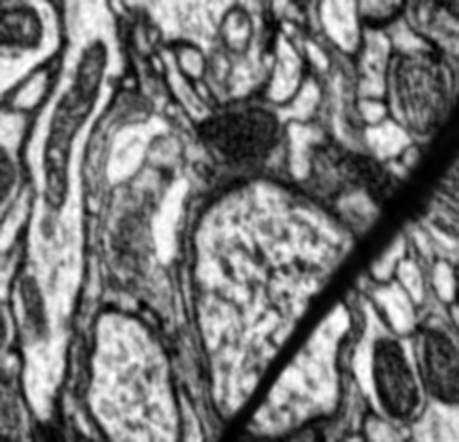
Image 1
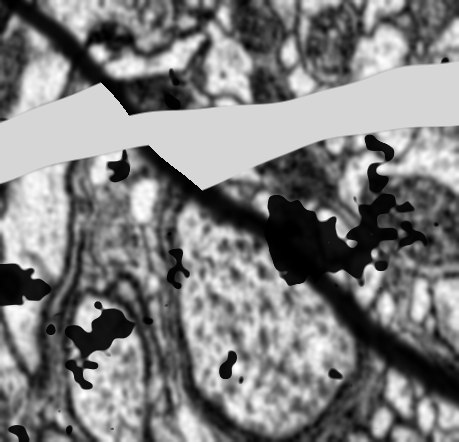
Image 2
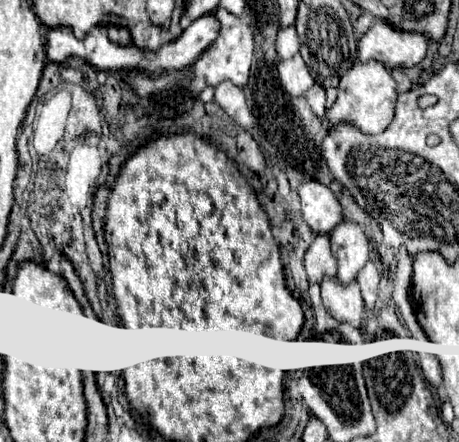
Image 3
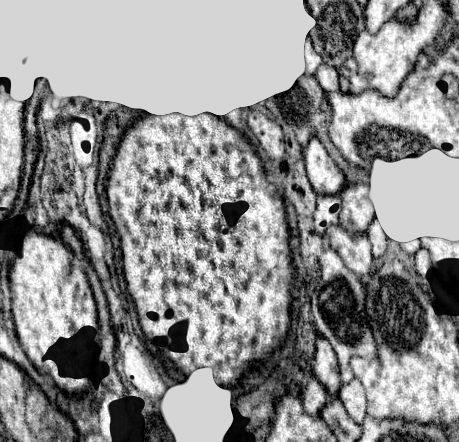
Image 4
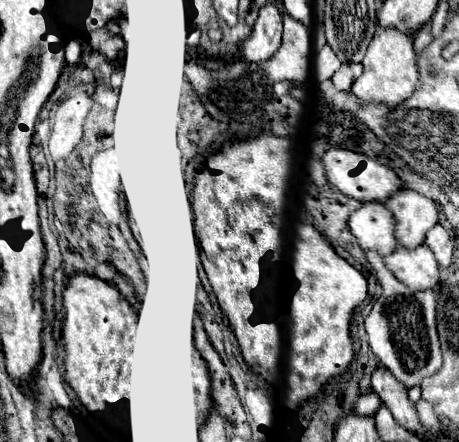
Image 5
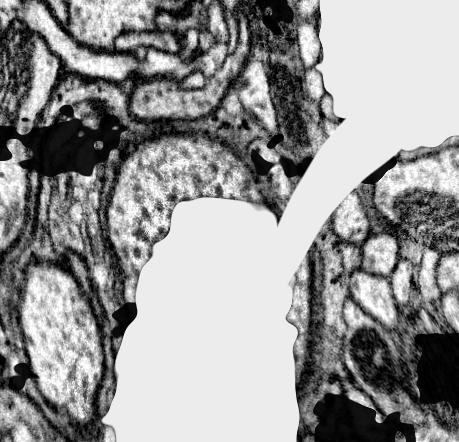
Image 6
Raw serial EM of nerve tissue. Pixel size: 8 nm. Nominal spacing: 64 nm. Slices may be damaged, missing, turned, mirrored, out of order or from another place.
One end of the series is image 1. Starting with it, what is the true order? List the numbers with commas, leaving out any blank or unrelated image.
1, 5, 3, 2, 4, 6

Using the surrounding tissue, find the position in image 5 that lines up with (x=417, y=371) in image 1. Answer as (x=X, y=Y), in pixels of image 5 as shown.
(x=436, y=328)

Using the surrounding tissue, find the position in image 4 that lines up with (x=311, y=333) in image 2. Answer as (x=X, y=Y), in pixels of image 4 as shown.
(x=251, y=303)

